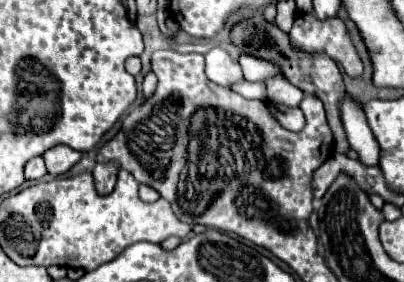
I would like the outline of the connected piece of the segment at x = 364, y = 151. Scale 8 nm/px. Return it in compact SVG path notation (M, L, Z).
M346 96L342 101L340 114L346 135L348 135L348 143L352 149L358 151L360 161L364 165L378 165L380 147L372 135L363 109Z

